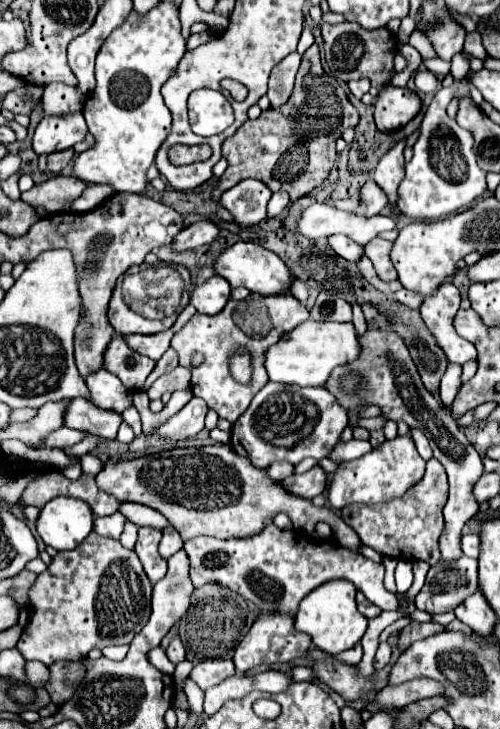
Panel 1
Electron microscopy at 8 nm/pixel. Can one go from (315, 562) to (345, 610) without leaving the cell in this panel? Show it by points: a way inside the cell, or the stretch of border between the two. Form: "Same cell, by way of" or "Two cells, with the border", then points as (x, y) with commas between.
Two cells, with the border (295, 615), (301, 600), (311, 590), (317, 589), (317, 586), (321, 586), (325, 582), (345, 579), (352, 582), (358, 591)

